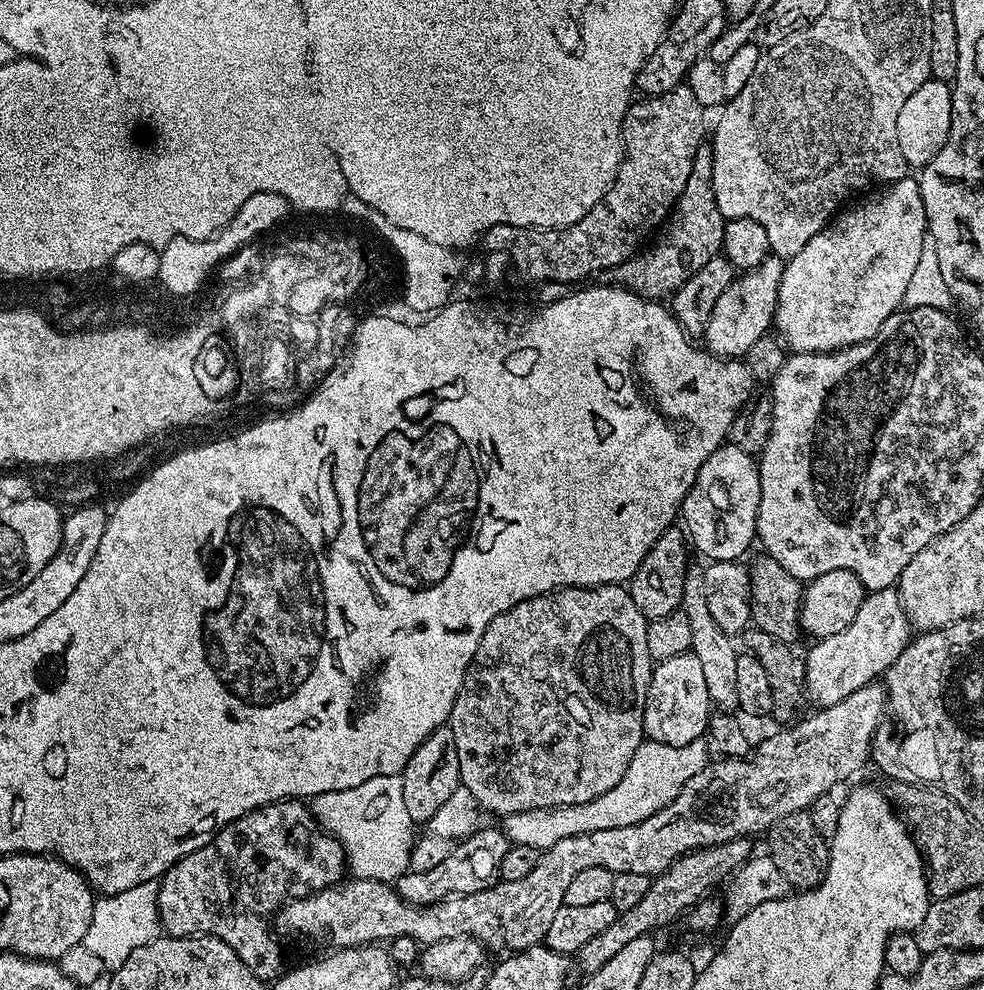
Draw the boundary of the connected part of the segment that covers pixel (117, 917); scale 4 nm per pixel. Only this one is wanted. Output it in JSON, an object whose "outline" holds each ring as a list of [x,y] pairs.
{"outline":[[[157,881],[142,882],[134,890],[122,890],[122,894],[101,895],[94,906],[94,918],[90,918],[90,930],[86,930],[84,945],[97,958],[102,958],[105,969],[115,970],[138,946],[155,940],[160,928],[160,915],[156,909]]]}

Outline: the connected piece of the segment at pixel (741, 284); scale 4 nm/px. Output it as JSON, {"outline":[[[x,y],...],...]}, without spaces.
{"outline":[[[770,254],[760,263],[759,270],[737,275],[732,284],[722,290],[722,298],[718,298],[714,314],[710,314],[710,322],[704,327],[702,340],[707,351],[721,358],[740,358],[748,353],[754,342],[758,342],[758,338],[769,335],[776,318],[776,304],[780,300],[779,286],[784,265],[781,257]]]}

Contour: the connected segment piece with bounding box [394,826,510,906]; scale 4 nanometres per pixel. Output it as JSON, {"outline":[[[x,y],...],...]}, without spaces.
{"outline":[[[481,827],[471,836],[461,839],[438,866],[431,867],[425,873],[405,872],[394,881],[396,893],[411,904],[423,906],[445,900],[448,896],[474,894],[478,890],[486,890],[491,884],[497,883],[502,858],[506,858],[509,846],[508,835],[499,827]]]}

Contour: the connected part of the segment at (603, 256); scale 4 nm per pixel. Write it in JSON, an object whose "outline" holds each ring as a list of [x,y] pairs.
{"outline":[[[687,86],[670,90],[664,96],[640,98],[629,104],[628,112],[624,115],[624,158],[620,161],[616,180],[605,196],[593,206],[590,214],[586,214],[568,228],[496,228],[495,232],[488,236],[488,244],[492,248],[508,248],[508,252],[516,256],[516,264],[520,264],[520,268],[524,268],[528,276],[540,276],[540,280],[551,278],[553,282],[562,282],[569,286],[579,285],[584,282],[579,280],[584,280],[595,272],[619,268],[637,255],[645,243],[643,240],[648,235],[651,237],[669,219],[670,213],[677,206],[677,200],[686,190],[691,171],[694,170],[696,155],[706,144],[704,104],[705,101],[695,96]]]}

